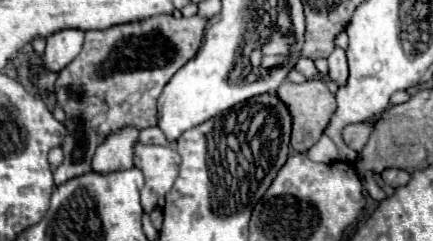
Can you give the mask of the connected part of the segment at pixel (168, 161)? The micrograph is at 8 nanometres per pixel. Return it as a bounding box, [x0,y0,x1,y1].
[134,143,180,213]

